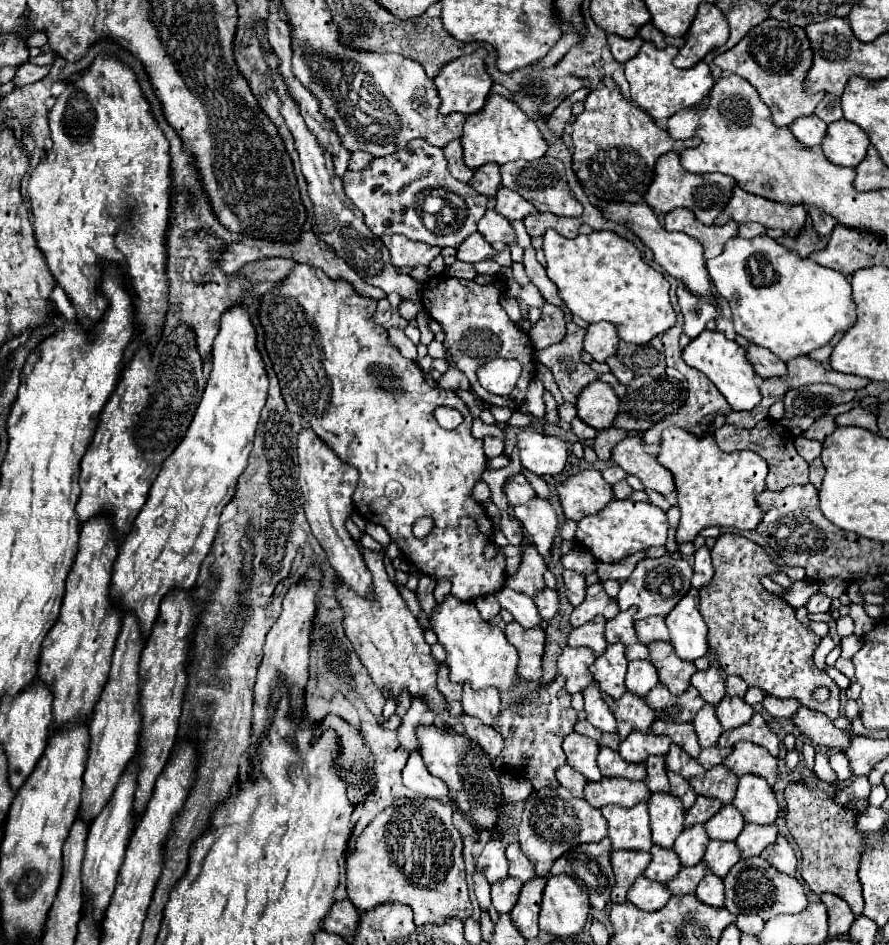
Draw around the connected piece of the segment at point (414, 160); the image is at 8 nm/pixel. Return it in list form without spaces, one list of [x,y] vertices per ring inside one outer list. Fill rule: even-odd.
[[[416,138],[414,142],[406,144],[402,150],[398,150],[390,156],[380,156],[380,158],[374,156],[370,160],[370,166],[366,166],[366,170],[346,172],[342,176],[342,184],[344,184],[346,196],[364,214],[364,224],[376,236],[402,234],[410,240],[434,244],[434,246],[440,246],[440,248],[444,248],[444,246],[458,248],[468,238],[468,234],[474,234],[476,224],[484,216],[486,202],[488,202],[486,196],[478,194],[468,184],[452,178],[452,174],[446,168],[446,158],[442,154],[442,148],[432,146],[424,138]],[[426,188],[446,188],[448,192],[462,196],[464,202],[466,202],[466,208],[468,208],[468,218],[464,220],[466,224],[462,224],[462,228],[458,228],[458,230],[454,230],[446,236],[438,236],[438,234],[432,234],[430,230],[426,230],[426,226],[422,224],[422,216],[414,206],[416,194],[426,190]]]

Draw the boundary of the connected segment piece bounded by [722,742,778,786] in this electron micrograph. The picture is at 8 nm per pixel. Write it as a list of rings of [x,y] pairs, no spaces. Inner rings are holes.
[[[738,742],[732,754],[722,764],[730,768],[738,778],[744,774],[756,774],[764,778],[770,786],[774,786],[778,776],[776,774],[778,760],[770,756],[762,746],[754,746],[752,742]]]

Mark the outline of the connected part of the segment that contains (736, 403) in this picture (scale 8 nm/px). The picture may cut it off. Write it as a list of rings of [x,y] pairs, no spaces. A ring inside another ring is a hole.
[[[704,330],[682,350],[682,360],[688,366],[706,374],[708,380],[720,390],[720,394],[726,398],[726,402],[734,412],[752,410],[760,402],[760,390],[758,390],[760,380],[754,374],[754,368],[750,366],[750,362],[746,360],[744,348],[740,348],[734,340],[728,340],[722,332]]]

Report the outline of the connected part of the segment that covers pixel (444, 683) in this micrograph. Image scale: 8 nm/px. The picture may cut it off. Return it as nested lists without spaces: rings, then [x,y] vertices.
[[[444,664],[438,666],[438,682],[436,682],[436,686],[438,686],[438,690],[440,690],[440,694],[444,698],[452,698],[452,700],[460,700],[462,698],[462,686],[450,682],[448,668]]]

